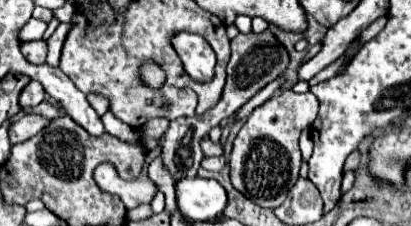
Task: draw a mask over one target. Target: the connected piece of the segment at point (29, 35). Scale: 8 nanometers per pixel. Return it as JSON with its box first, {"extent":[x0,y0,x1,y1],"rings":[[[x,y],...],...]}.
{"extent":[20,19,48,41],"rings":[[[30,19],[26,23],[26,27],[22,27],[22,31],[20,31],[20,41],[36,41],[36,39],[42,39],[46,27],[48,27],[46,21]]]}

